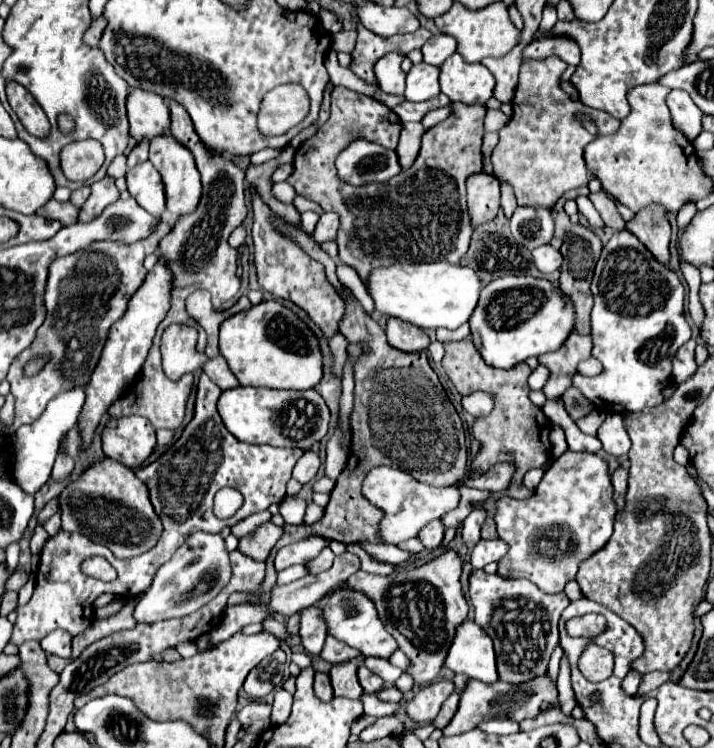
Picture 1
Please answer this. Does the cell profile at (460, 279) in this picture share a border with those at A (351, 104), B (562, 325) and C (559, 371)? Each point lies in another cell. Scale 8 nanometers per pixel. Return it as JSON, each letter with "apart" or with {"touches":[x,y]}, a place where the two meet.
{"A":{"touches":[410,262]},"B":{"touches":[476,304]},"C":"apart"}

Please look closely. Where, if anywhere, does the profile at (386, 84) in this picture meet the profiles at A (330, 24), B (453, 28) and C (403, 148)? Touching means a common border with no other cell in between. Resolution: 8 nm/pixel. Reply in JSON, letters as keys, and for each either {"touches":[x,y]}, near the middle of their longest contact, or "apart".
{"A":"apart","B":"apart","C":"apart"}

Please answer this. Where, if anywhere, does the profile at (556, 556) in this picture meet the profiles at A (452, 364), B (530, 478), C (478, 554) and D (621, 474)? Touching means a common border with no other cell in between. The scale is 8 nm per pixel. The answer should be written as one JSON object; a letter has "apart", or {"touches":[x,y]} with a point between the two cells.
{"A":{"touches":[496,508]},"B":{"touches":[540,479]},"C":{"touches":[507,551]},"D":{"touches":[613,493]}}

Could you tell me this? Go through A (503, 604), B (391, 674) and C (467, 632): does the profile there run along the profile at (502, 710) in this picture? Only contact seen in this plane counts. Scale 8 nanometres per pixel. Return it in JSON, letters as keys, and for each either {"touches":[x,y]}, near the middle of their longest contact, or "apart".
{"A":{"touches":[522,681]},"B":"apart","C":{"touches":[483,681]}}

